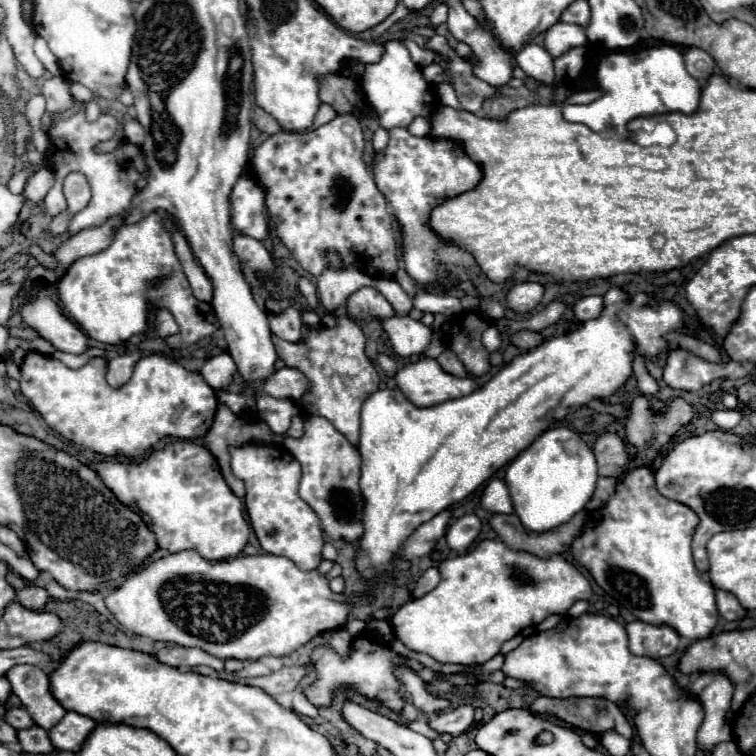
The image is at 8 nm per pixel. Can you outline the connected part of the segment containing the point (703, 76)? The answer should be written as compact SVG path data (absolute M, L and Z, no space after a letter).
M688 47L686 53L684 53L684 63L686 63L686 71L698 79L700 83L704 83L712 71L714 71L714 59L702 51L702 49L696 49L696 47Z

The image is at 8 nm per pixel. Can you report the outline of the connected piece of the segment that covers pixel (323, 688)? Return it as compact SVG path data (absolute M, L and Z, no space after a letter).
M364 631L360 637L354 639L352 643L352 653L350 657L344 661L340 659L332 649L324 649L322 657L314 663L316 671L318 671L318 679L304 689L306 697L316 705L316 707L328 707L332 701L332 689L340 687L340 685L352 685L358 693L378 699L382 701L386 707L400 711L404 701L400 697L400 683L398 679L392 675L392 671L396 669L396 665L392 663L392 657L396 655L390 647L380 647L380 643L372 643L372 639L368 639L368 635L372 635L370 631Z

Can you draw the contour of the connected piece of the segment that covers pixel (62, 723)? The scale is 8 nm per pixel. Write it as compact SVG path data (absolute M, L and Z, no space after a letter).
M66 711L66 715L48 731L48 735L56 749L76 753L76 747L84 743L84 735L88 735L88 731L92 731L94 725L96 721L74 711Z

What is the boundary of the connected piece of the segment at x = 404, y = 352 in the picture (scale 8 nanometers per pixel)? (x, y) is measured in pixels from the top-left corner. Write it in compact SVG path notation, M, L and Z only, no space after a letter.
M394 315L388 319L380 319L382 329L392 341L394 351L400 357L410 357L414 353L424 353L430 343L432 331L420 321L414 321L408 315Z

